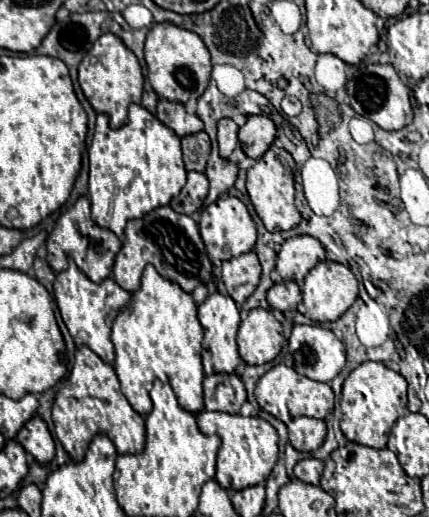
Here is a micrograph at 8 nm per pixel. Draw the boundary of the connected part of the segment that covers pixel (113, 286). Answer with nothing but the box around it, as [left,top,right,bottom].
[54,260,130,364]

